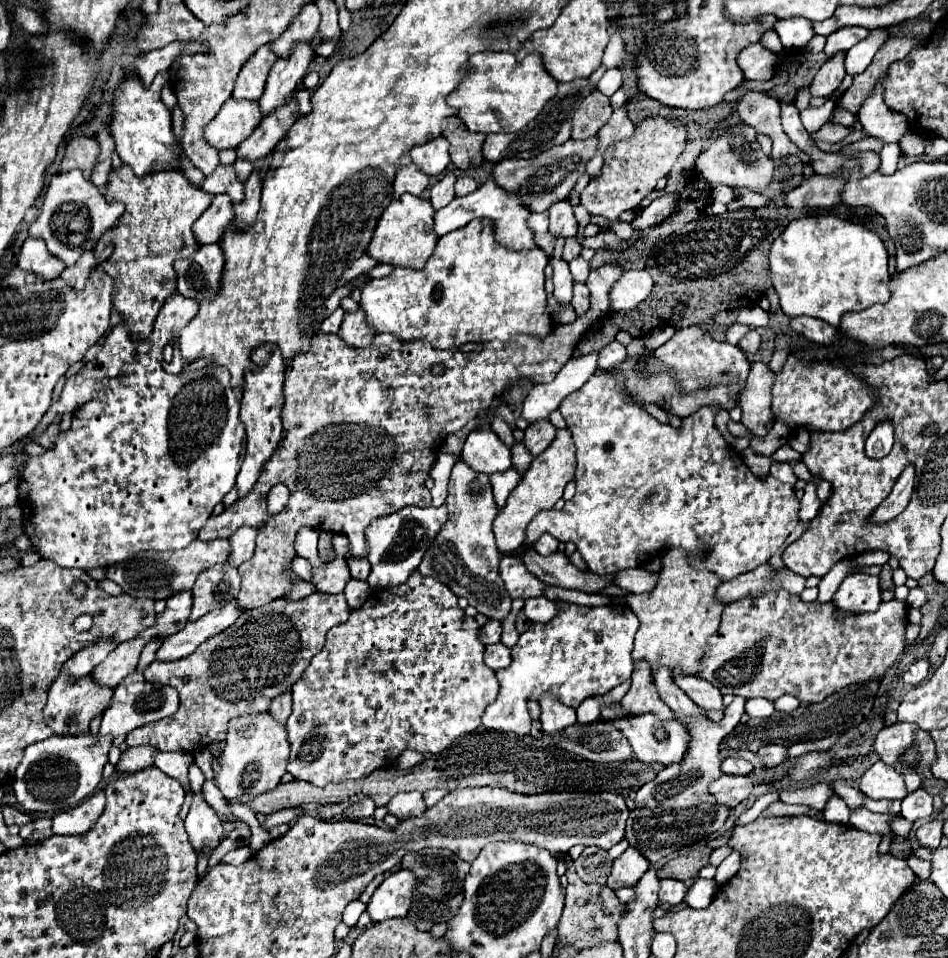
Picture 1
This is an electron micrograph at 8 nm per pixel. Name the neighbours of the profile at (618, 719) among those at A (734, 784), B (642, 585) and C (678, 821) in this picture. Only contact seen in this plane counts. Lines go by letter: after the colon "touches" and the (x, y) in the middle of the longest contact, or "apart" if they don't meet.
A: apart
B: apart
C: touches (686, 749)

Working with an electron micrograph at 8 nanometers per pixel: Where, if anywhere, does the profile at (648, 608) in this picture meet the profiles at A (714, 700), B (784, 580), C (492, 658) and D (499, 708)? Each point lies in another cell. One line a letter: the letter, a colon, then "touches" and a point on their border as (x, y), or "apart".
A: touches (684, 673)
B: touches (714, 595)
C: apart
D: touches (636, 631)

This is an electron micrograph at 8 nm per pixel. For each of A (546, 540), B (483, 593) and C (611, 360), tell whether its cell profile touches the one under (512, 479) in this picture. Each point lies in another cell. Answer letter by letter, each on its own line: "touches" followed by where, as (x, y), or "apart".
A: apart
B: touches (492, 492)
C: apart

